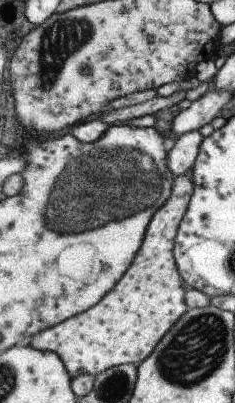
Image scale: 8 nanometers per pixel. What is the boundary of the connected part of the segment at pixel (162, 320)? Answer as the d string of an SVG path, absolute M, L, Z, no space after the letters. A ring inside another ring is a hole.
M187 174L174 177L166 202L150 217L140 248L120 280L88 310L31 336L29 345L54 352L71 378L82 373L94 377L116 365L142 362L188 309L184 304L184 289L172 249L192 191L192 182Z

